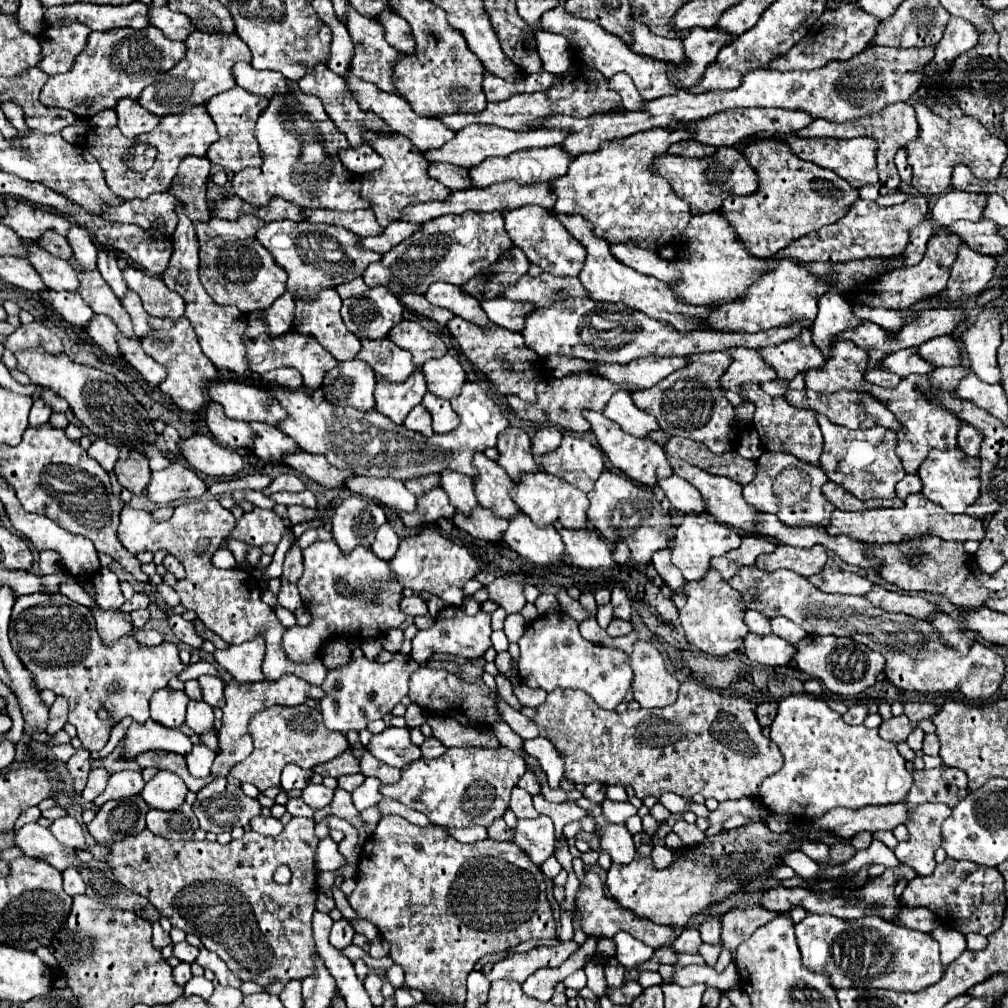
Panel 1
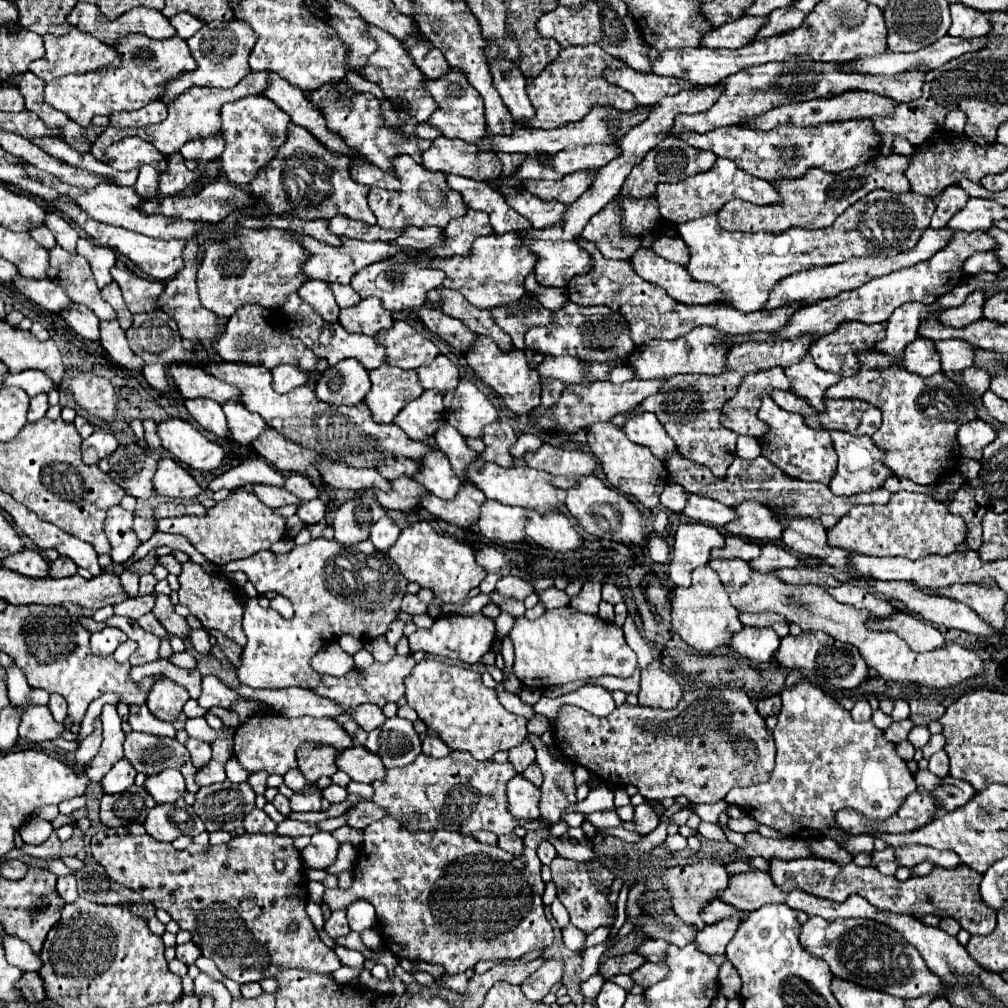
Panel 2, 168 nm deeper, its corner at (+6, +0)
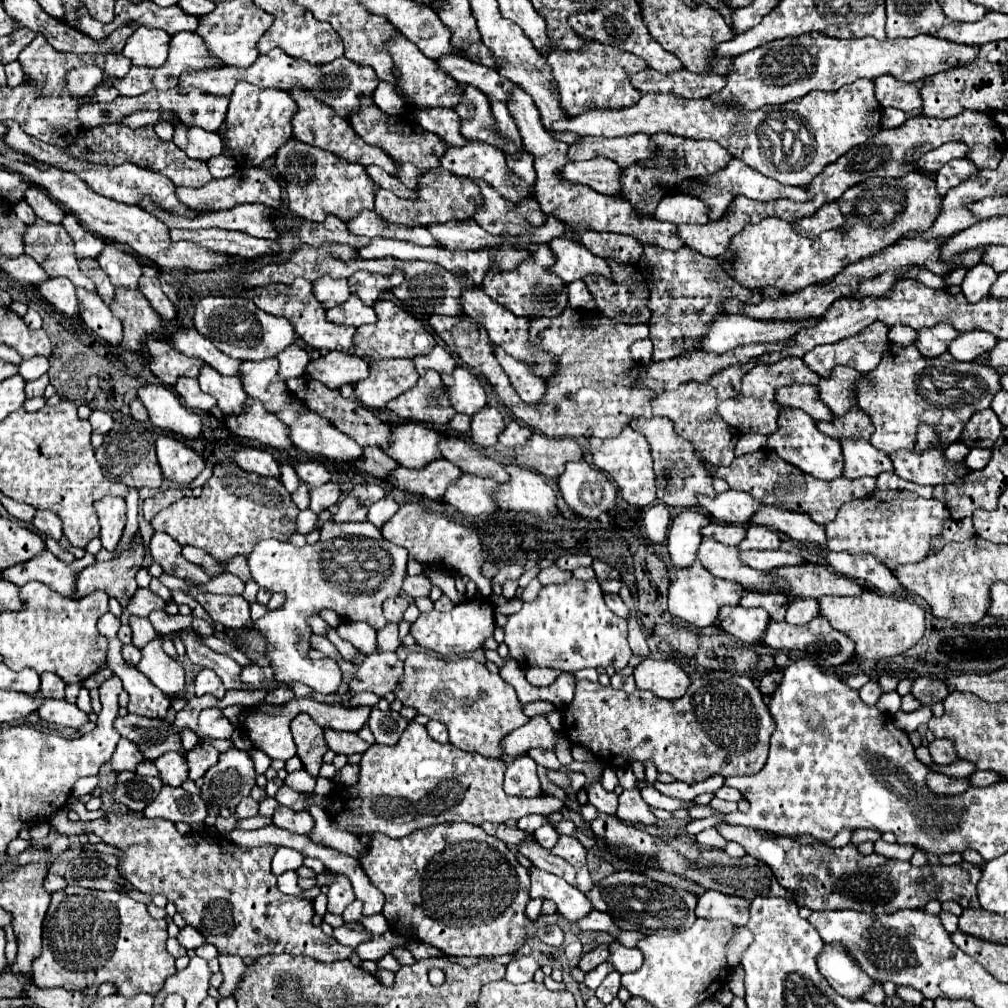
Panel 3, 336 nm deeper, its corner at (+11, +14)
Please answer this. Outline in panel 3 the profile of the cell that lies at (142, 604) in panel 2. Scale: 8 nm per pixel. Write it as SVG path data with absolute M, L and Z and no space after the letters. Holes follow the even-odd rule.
M139 587L135 595L129 599L129 603L123 607L123 615L120 617L121 625L125 625L131 615L147 617L155 609L165 609L165 601L159 595L155 595L151 589Z

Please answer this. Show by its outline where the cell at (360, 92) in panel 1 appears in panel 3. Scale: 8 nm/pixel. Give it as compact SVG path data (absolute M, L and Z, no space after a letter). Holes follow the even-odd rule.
M465 141L463 147L447 145L441 167L461 177L485 179L509 201L521 201L521 197L525 197L521 189L509 185L509 179L505 177L505 157L501 157L501 151L493 145L481 141Z

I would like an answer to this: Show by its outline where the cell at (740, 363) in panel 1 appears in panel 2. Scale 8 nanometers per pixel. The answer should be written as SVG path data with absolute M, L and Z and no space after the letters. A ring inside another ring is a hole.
M782 367L758 371L744 377L740 391L722 407L720 423L734 433L756 439L762 437L768 431L768 427L758 419L760 397L768 395L774 389L790 389L790 379L786 379Z

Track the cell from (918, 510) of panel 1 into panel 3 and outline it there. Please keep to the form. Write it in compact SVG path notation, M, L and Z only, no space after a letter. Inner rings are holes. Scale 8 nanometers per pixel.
M873 491L869 497L853 499L843 505L837 517L825 525L827 547L833 551L871 553L889 569L901 563L917 563L931 551L933 539L943 531L951 509L937 499L921 499L909 491Z

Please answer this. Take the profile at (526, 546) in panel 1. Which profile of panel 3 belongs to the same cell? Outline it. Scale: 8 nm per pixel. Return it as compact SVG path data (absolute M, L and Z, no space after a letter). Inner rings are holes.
M461 475L457 485L451 485L445 491L443 501L457 507L465 515L489 515L497 511L493 493L497 493L499 483L493 479L481 479L475 475Z

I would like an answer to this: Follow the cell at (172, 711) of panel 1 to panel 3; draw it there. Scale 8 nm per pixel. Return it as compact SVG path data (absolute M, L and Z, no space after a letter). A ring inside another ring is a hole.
M155 635L155 639L149 641L149 643L141 649L141 653L143 653L143 657L141 657L141 661L137 663L137 669L139 669L157 689L161 689L163 695L167 695L167 697L177 697L177 695L185 689L185 673L183 673L181 663L175 661L175 659L171 659L171 657L163 651L163 647L161 647L161 635Z

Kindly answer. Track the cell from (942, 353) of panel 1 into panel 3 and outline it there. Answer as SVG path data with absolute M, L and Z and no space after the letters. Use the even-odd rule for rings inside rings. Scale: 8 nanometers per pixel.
M957 331L955 339L949 343L949 353L955 361L973 361L985 355L997 339L985 331Z

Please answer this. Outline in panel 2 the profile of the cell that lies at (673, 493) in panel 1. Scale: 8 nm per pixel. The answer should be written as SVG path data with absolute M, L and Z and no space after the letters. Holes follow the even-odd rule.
M688 495L688 505L684 509L684 515L688 515L692 521L702 521L720 527L738 519L738 513L732 507L726 507L710 497L700 497L700 495Z

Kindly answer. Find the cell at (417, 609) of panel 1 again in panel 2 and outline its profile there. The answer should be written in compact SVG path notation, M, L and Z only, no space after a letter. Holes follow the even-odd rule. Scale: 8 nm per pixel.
M404 595L402 599L402 611L404 613L410 613L410 615L418 615L418 613L426 613L428 605L422 603L418 599L418 595Z

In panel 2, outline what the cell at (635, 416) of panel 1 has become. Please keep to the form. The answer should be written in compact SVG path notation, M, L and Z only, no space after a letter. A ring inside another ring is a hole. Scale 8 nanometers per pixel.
M644 413L640 417L632 417L626 421L624 433L638 445L646 445L654 457L666 461L666 455L678 453L678 447L672 443L670 435L662 427L662 423L652 415Z

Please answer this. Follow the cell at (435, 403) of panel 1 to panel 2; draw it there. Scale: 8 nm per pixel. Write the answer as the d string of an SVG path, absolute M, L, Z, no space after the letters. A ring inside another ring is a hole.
M444 423L444 425L440 427L440 431L434 435L434 441L436 441L436 447L448 455L454 473L456 473L464 483L470 483L468 479L464 479L464 469L466 469L468 463L472 463L472 461L478 457L478 453L474 453L474 451L466 445L464 437L462 437L450 423Z

